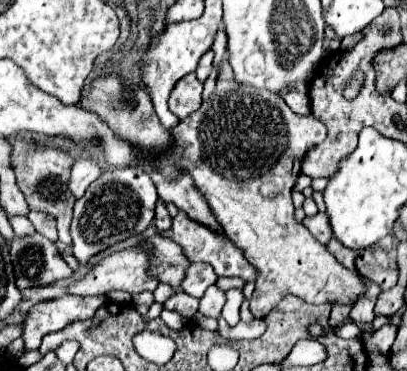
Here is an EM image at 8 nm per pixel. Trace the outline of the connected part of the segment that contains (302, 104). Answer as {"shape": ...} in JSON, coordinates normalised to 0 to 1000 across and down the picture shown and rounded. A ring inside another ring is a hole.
{"shape":[[[705,251],[695,256],[700,278],[735,310],[754,310],[764,299],[764,278],[759,278],[759,261],[754,256],[740,256],[740,251]]]}

